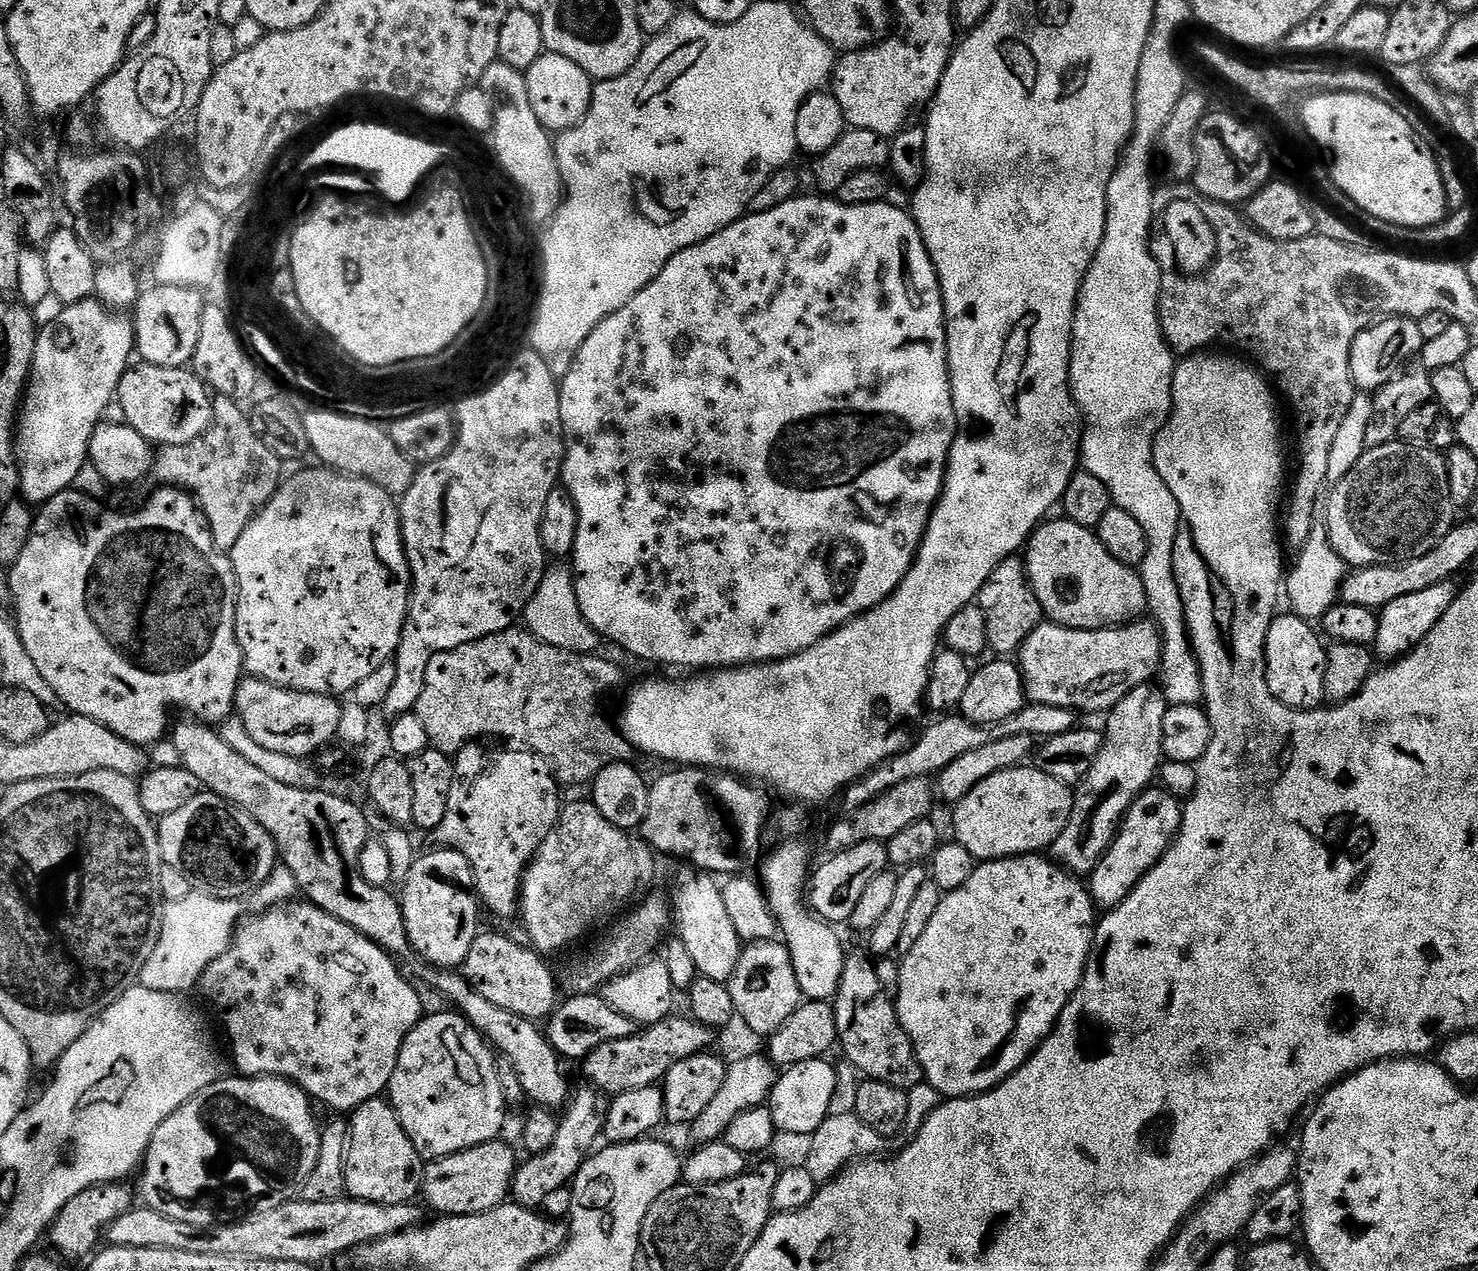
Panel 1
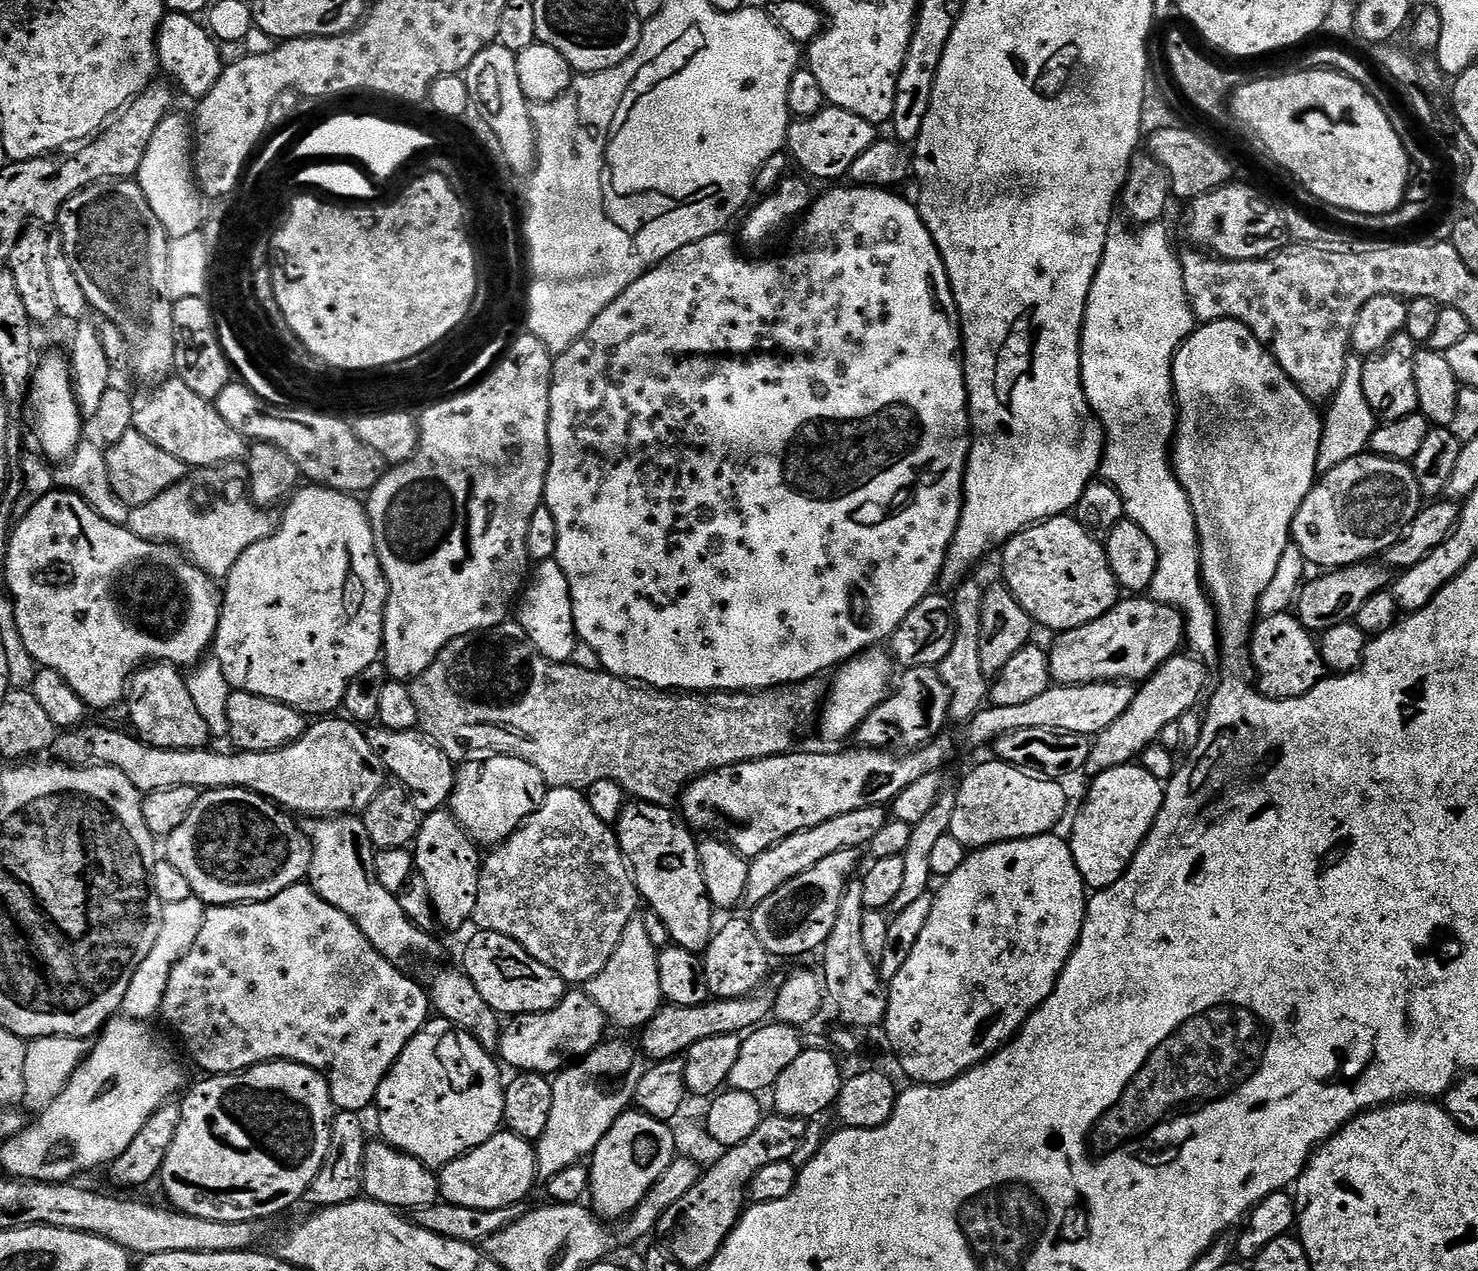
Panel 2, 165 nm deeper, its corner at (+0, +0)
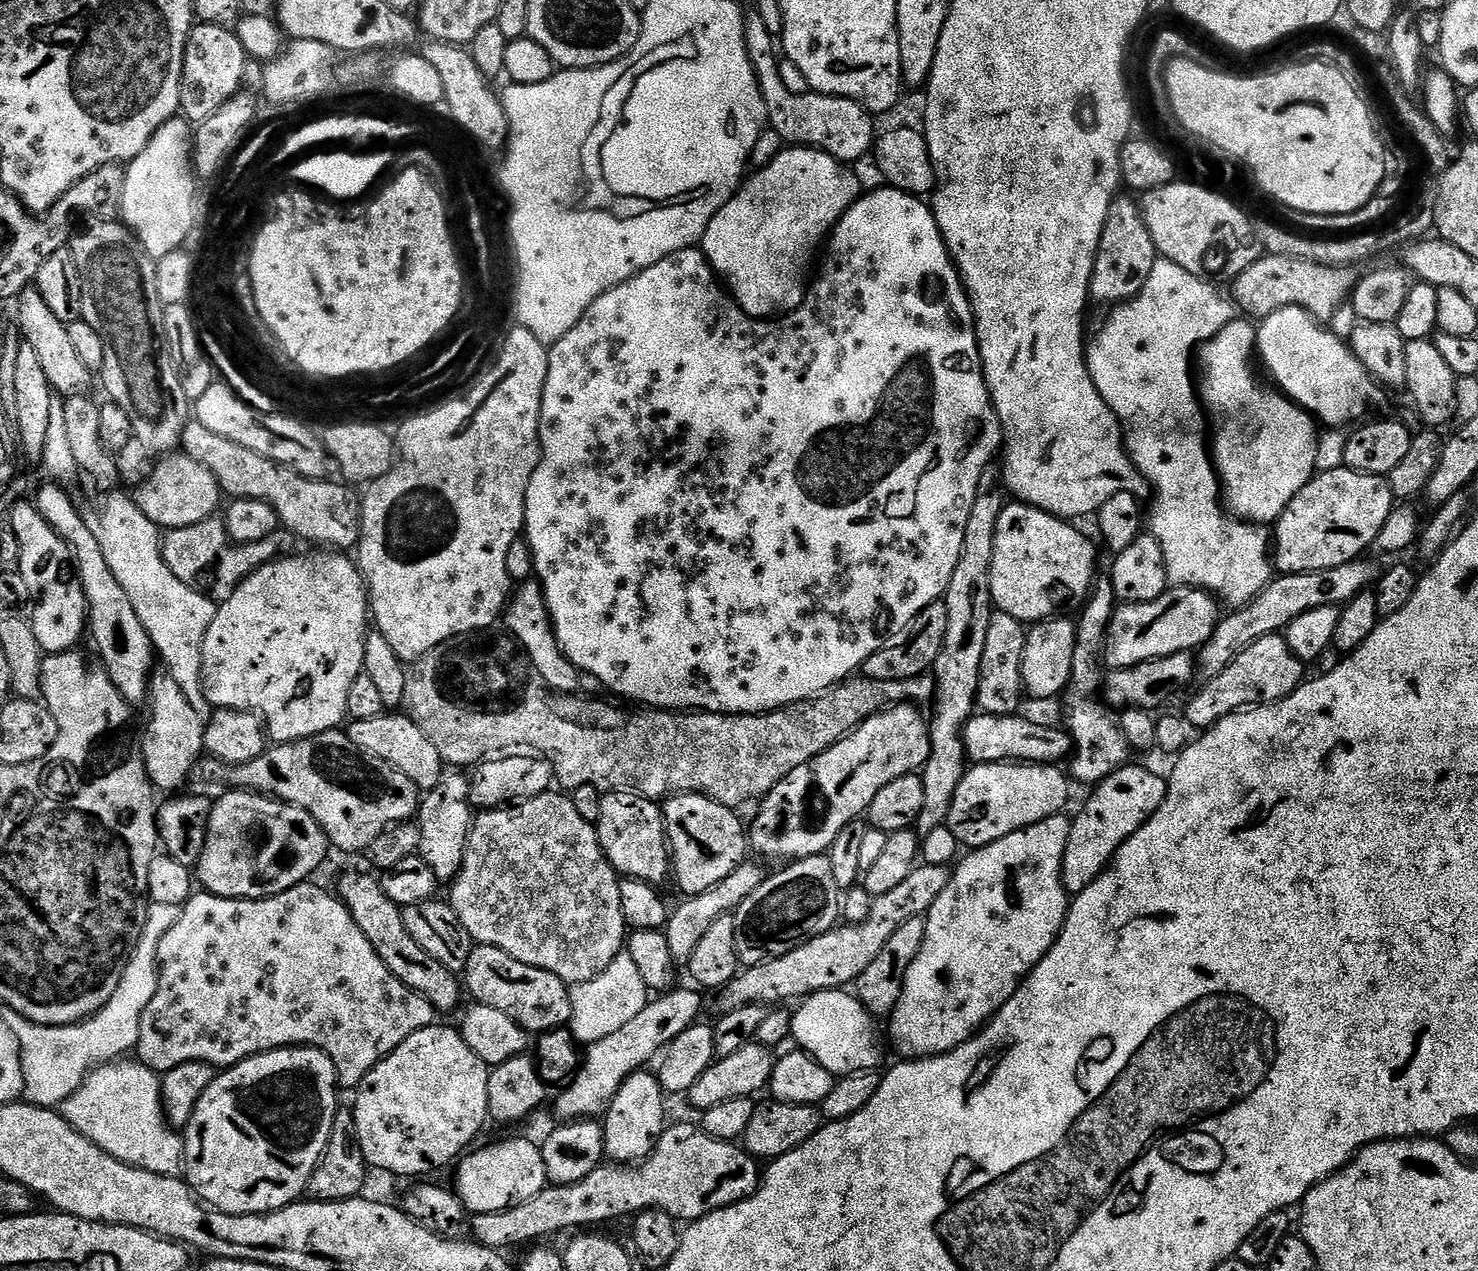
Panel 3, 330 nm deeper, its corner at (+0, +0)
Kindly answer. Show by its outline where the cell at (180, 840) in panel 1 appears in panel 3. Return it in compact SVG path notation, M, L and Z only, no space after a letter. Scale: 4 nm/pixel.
M228 790L228 793L219 801L218 799L212 805L212 813L208 819L208 836L204 840L204 849L200 855L200 860L194 866L194 876L198 881L199 887L210 893L212 896L221 896L227 900L264 900L267 896L277 896L294 886L305 883L320 867L324 864L324 859L330 853L328 835L318 826L318 822L304 808L299 808L293 804L285 804L283 800L273 798L268 794L250 792L247 790Z

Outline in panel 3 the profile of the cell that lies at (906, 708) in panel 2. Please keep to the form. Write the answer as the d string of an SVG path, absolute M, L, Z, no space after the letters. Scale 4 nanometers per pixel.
M915 703L894 704L882 712L875 712L866 722L858 725L849 736L843 736L830 750L818 754L810 762L798 766L782 782L775 784L768 795L759 801L760 809L756 812L746 835L753 853L765 856L768 860L784 859L784 862L805 860L811 856L823 856L828 847L842 834L848 824L861 819L867 813L870 802L874 802L882 786L890 786L894 778L902 778L919 773L928 756L932 753L930 724L919 712Z

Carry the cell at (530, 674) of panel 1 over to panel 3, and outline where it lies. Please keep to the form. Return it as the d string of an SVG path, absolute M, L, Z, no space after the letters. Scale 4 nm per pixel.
M485 630L455 636L427 652L420 660L411 661L403 711L412 719L414 726L434 742L445 765L457 764L460 767L457 769L468 770L485 760L499 760L509 754L535 754L551 764L555 783L561 784L559 787L564 790L594 786L613 792L636 792L657 802L663 802L670 796L697 792L699 796L736 810L747 800L756 802L767 796L775 784L782 782L782 778L798 770L798 766L818 758L818 754L830 750L830 746L843 736L849 736L875 712L909 701L931 701L936 695L936 677L932 674L909 680L849 678L820 696L775 712L725 714L699 710L636 710L640 712L628 713L612 704L603 704L600 698L551 690L517 641L511 635L503 635L499 636L496 630Z

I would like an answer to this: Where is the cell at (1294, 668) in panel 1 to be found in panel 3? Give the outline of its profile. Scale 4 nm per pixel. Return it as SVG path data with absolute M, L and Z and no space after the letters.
M1283 635L1258 638L1258 642L1242 650L1242 654L1238 654L1238 658L1234 658L1234 662L1230 662L1230 666L1226 666L1226 670L1218 674L1218 678L1203 685L1204 689L1188 704L1187 723L1193 729L1207 730L1222 718L1249 706L1274 704L1278 700L1284 700L1300 687L1305 679L1304 671L1305 665L1293 655Z

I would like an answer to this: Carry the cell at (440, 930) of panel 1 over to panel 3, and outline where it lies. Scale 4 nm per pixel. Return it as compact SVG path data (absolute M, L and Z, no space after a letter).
M445 775L434 790L420 801L418 823L420 825L419 856L434 870L437 881L451 882L460 872L462 858L468 841L468 829L474 819L474 809L470 799L470 780L467 775Z

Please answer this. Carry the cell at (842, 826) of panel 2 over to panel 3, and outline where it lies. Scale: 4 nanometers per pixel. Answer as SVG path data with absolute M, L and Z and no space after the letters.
M745 862L738 866L738 870L732 871L727 878L722 878L722 882L710 886L710 890L702 890L702 894L684 896L681 904L671 909L668 927L663 929L663 933L666 942L670 944L670 954L677 966L688 965L698 942L702 942L702 938L710 930L713 922L723 916L733 915L736 908L742 906L742 902L746 902L746 898L750 898L750 894L754 894L758 886L762 886L765 875L765 869L762 870L751 862Z

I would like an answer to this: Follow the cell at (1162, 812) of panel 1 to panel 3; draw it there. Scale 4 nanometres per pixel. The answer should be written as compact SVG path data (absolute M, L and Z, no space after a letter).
M1129 762L1114 774L1095 785L1092 797L1084 809L1072 820L1070 838L1066 842L1066 854L1062 862L1062 882L1070 894L1081 892L1091 880L1095 880L1109 864L1116 851L1155 814L1166 798L1168 781L1148 768L1139 768Z

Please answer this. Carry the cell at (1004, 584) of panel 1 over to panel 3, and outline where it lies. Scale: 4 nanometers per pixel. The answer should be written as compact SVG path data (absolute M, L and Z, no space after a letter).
M996 610L990 618L990 630L986 630L986 647L982 649L982 668L976 691L976 707L981 713L990 716L1010 716L1021 711L1020 696L1025 695L1022 682L1022 654L1028 641L1025 625L1018 618Z

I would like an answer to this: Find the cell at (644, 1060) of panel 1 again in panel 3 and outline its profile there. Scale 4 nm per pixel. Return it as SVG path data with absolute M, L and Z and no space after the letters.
M921 863L912 869L912 873L903 880L902 886L897 886L889 893L873 899L869 916L862 923L845 923L843 926L834 927L826 934L818 934L818 938L810 938L810 942L790 950L790 954L782 954L757 964L747 965L743 970L737 972L725 988L719 989L719 1011L721 1013L733 1012L742 1006L750 1006L751 1004L784 1006L787 1005L784 1004L787 1000L800 1002L816 992L832 989L844 990L855 985L856 979L862 974L862 970L866 970L866 966L870 966L870 962L874 962L874 958L878 958L878 954L882 954L882 946L886 946L886 942L890 942L890 938L894 938L894 930L898 930L898 926L906 926L906 922L910 922L910 918L927 917L930 906L934 906L934 902L938 902L938 894L942 894L942 890L946 890L949 875L949 869L945 866L930 866Z

